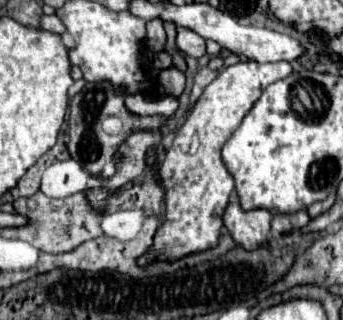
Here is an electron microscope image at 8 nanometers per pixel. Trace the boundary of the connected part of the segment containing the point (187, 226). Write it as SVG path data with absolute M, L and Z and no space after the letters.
M243 60L235 66L223 68L205 88L161 162L159 176L165 188L165 218L157 228L153 246L137 258L139 266L149 266L155 260L175 262L193 252L205 252L217 246L223 228L223 212L233 196L233 180L221 160L221 148L259 100L263 90L289 74L289 62L259 64Z

